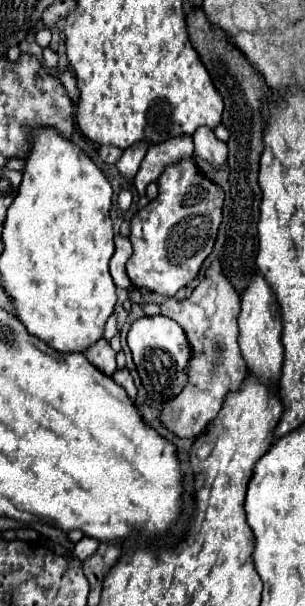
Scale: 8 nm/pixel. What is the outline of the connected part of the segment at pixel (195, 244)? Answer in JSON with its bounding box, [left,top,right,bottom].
[126,159,224,297]

